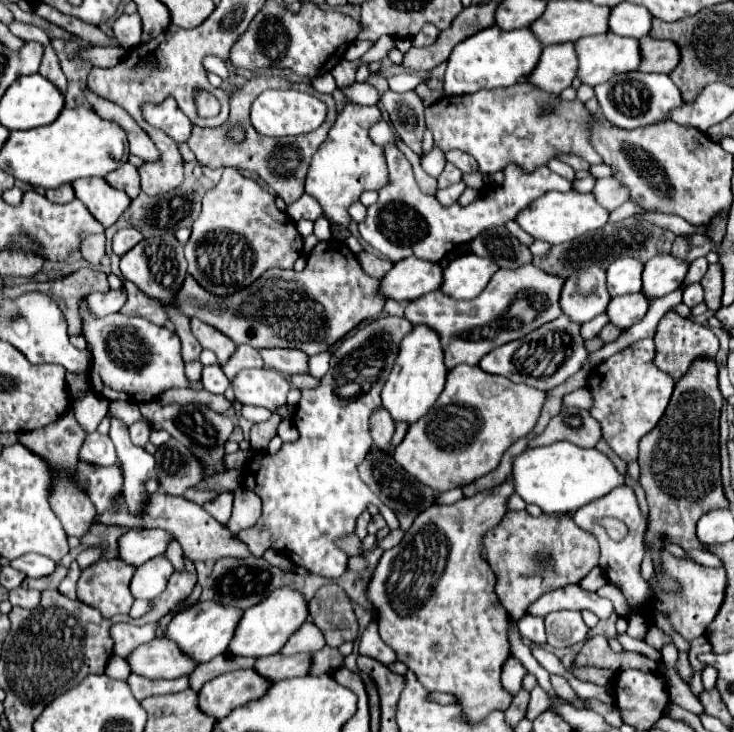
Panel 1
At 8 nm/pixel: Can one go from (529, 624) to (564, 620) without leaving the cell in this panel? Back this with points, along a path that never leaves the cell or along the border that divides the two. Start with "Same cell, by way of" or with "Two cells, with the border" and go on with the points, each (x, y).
Two cells, with the border (544, 618), (547, 641), (546, 647)

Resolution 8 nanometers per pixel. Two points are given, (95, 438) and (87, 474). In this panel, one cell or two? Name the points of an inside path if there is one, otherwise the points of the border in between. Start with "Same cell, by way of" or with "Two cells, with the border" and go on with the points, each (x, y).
Two cells, with the border (79, 462), (88, 465), (95, 465), (98, 467), (111, 467), (112, 465), (119, 464)

